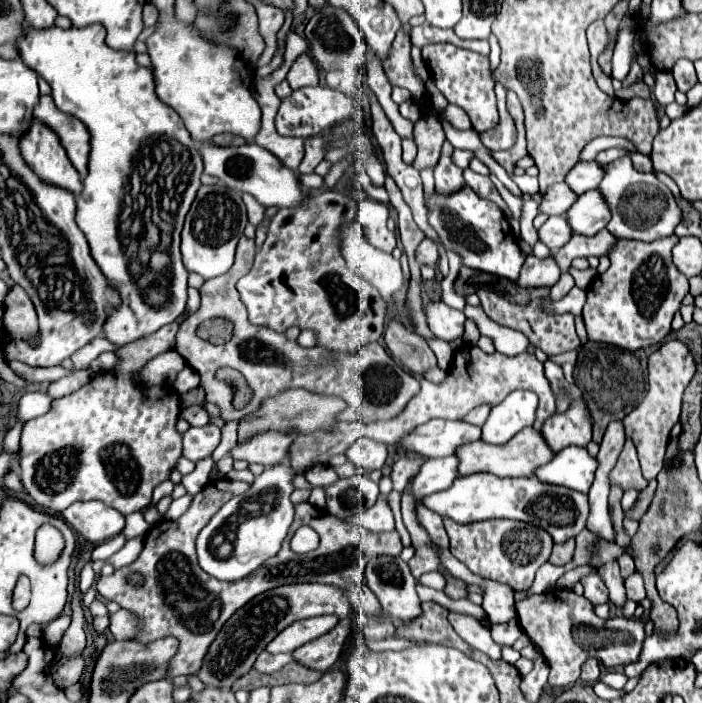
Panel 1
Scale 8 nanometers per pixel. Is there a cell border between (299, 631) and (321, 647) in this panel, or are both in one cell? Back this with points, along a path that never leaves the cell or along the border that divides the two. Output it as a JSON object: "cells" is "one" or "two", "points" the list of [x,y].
{"cells":"two","points":[[292,653],[300,648],[300,646],[313,642],[316,638],[324,636],[324,634],[328,634],[330,630],[333,630],[338,625],[339,619]]}

